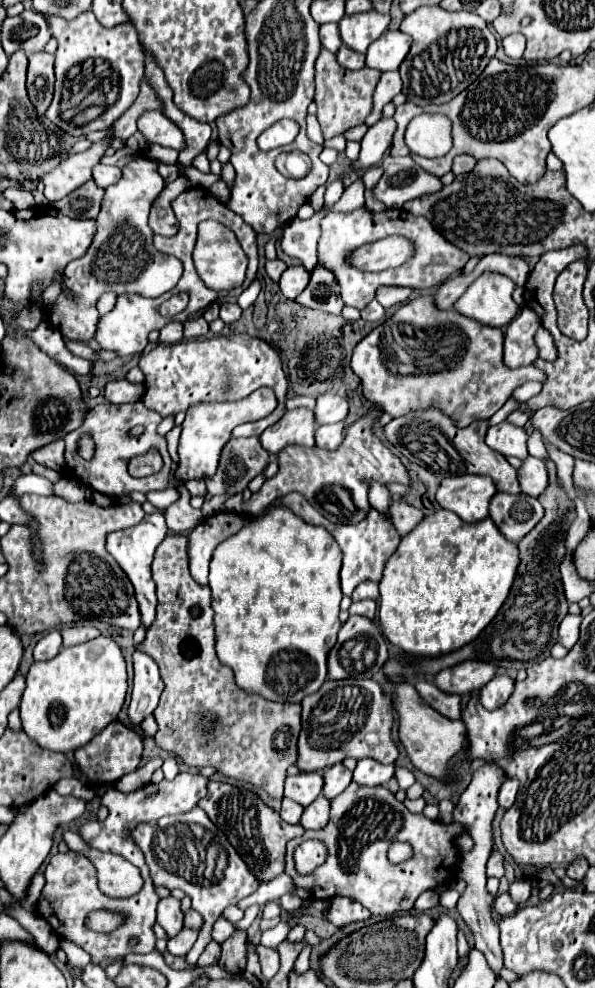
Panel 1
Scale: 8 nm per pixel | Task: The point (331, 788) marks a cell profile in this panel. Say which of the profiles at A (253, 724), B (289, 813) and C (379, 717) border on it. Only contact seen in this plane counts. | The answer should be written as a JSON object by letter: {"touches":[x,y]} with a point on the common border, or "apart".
{"A":"apart","B":"apart","C":{"touches":[332,765]}}

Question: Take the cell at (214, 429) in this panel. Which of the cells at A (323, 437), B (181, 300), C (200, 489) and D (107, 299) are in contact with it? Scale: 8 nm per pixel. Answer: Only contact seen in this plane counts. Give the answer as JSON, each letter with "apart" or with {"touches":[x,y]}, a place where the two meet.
{"A":"apart","B":"apart","C":{"touches":[194,478]},"D":"apart"}

